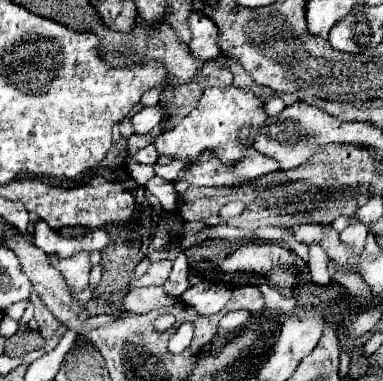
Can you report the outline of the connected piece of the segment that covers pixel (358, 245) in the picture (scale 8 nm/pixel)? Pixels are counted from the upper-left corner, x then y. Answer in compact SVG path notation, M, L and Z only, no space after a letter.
M353 220L343 232L341 232L341 242L345 246L349 246L353 250L353 254L361 254L365 248L365 240L367 240L367 226L361 224L359 220Z

